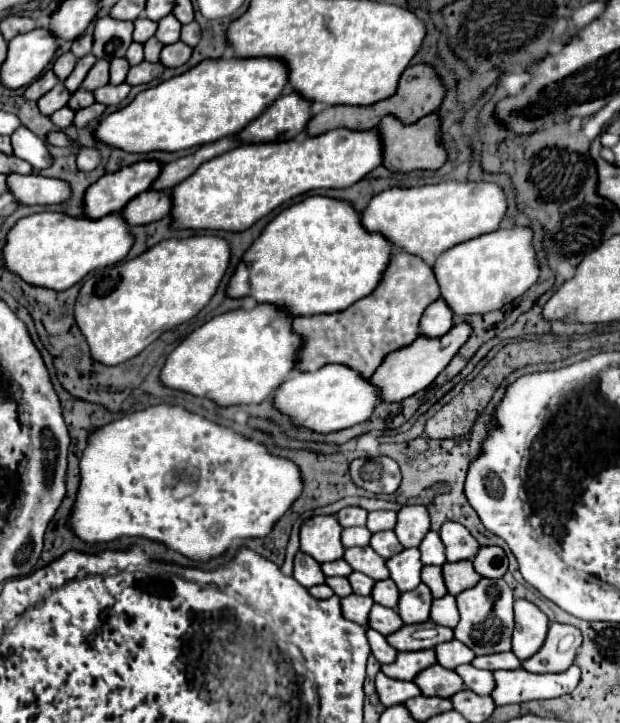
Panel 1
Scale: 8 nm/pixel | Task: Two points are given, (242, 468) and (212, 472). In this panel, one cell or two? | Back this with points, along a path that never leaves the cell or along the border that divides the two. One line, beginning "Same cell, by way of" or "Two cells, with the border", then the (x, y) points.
Same cell, by way of (227, 466)

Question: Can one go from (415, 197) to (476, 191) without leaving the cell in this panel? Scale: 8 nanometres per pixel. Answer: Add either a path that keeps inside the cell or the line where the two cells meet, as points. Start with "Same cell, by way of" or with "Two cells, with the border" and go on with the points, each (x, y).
Same cell, by way of (447, 192)

